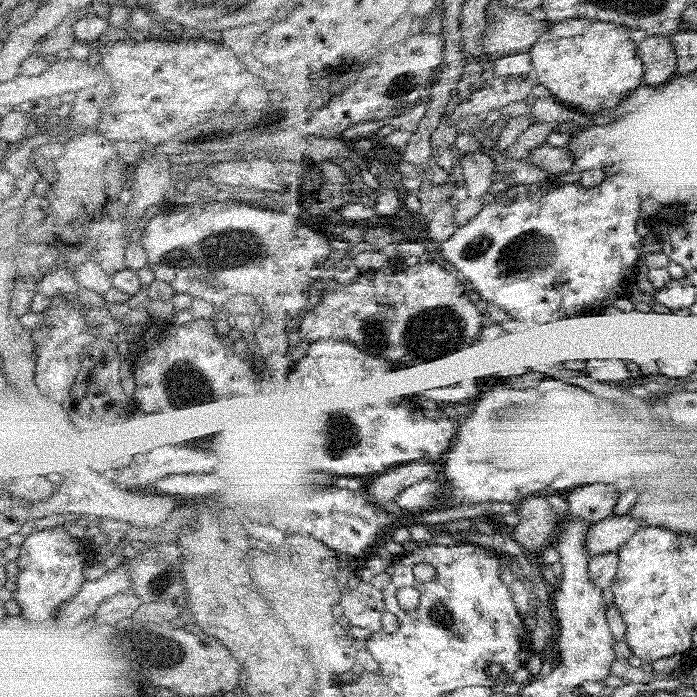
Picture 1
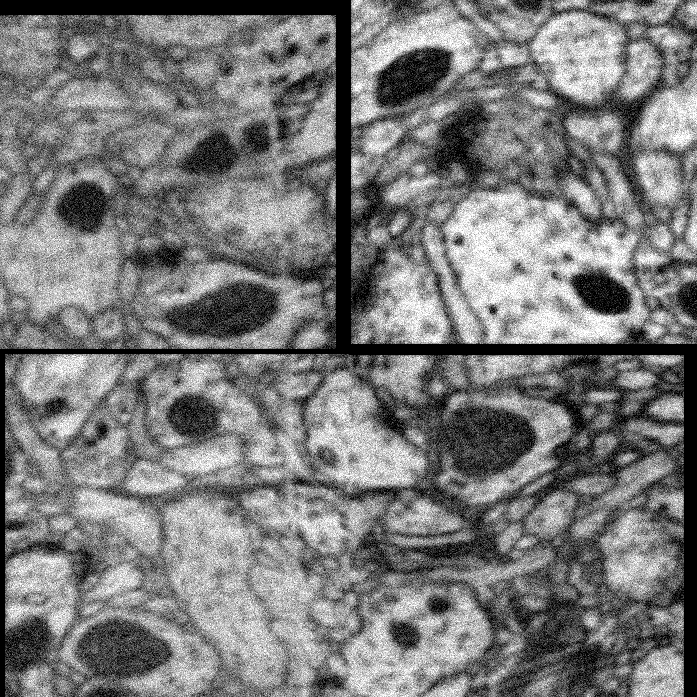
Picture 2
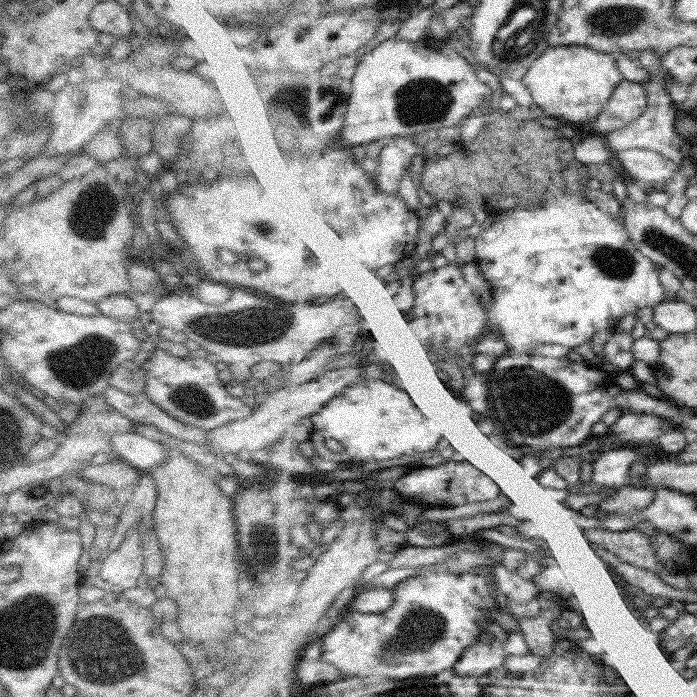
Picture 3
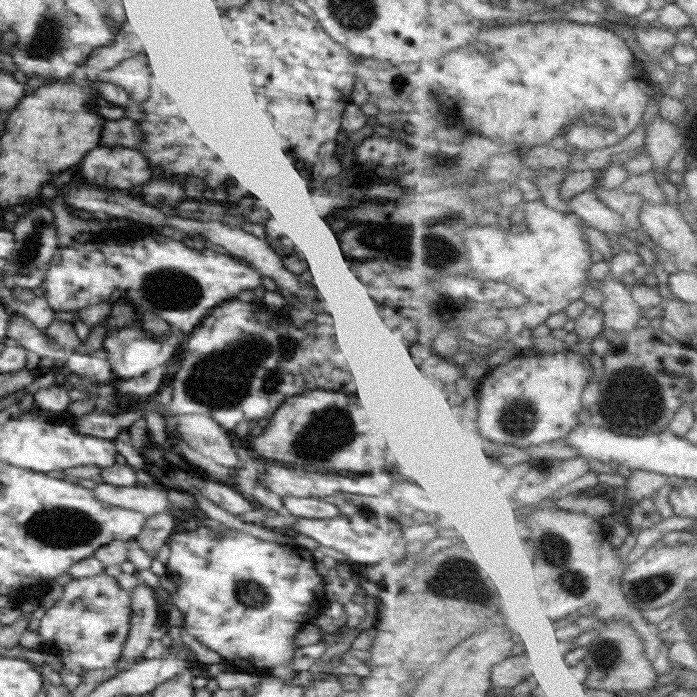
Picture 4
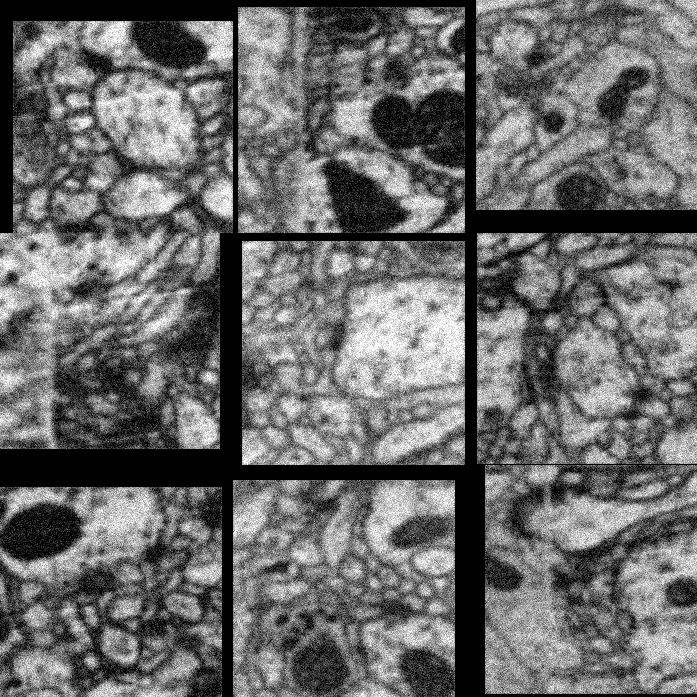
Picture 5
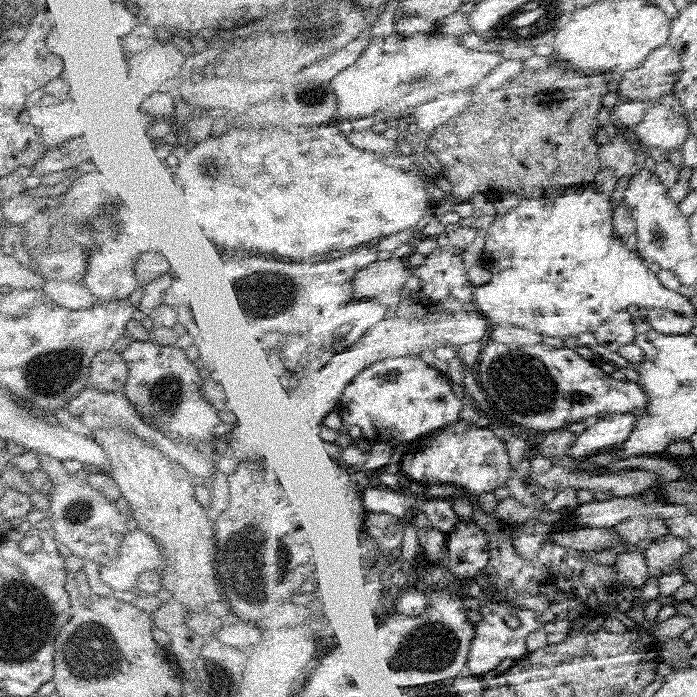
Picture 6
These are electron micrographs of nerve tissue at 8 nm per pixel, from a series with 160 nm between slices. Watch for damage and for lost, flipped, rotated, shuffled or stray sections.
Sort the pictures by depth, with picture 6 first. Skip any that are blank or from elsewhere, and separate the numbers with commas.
6, 3, 2, 1, 5, 4

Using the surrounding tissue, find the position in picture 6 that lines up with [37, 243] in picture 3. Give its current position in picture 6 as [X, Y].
[34, 240]

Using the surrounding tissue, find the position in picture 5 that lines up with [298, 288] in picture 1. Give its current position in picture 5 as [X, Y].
[315, 98]

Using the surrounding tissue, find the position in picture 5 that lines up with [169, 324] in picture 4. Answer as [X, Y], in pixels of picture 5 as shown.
[36, 569]

